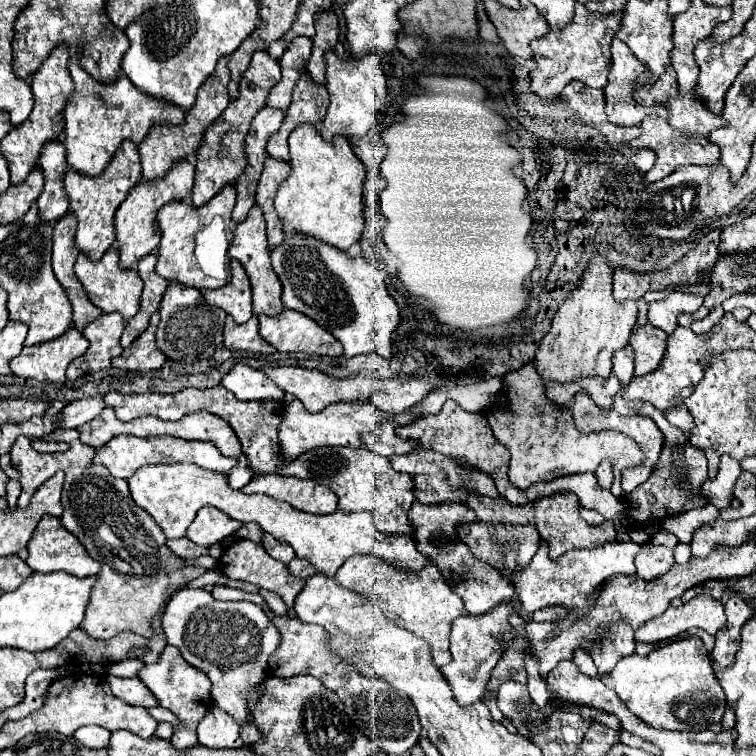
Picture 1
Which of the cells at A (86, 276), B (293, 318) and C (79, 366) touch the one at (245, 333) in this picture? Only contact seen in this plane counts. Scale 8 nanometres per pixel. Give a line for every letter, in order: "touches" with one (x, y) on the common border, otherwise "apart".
A: apart
B: touches (262, 336)
C: apart

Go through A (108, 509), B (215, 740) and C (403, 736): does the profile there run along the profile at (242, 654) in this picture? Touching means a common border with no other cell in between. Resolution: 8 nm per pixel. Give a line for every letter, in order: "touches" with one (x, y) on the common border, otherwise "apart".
A: touches (172, 596)
B: touches (234, 719)
C: touches (266, 617)

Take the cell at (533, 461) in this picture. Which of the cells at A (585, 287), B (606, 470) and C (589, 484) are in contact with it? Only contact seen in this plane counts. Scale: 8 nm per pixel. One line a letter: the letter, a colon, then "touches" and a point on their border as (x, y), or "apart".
A: touches (538, 373)
B: touches (613, 468)
C: touches (556, 478)

